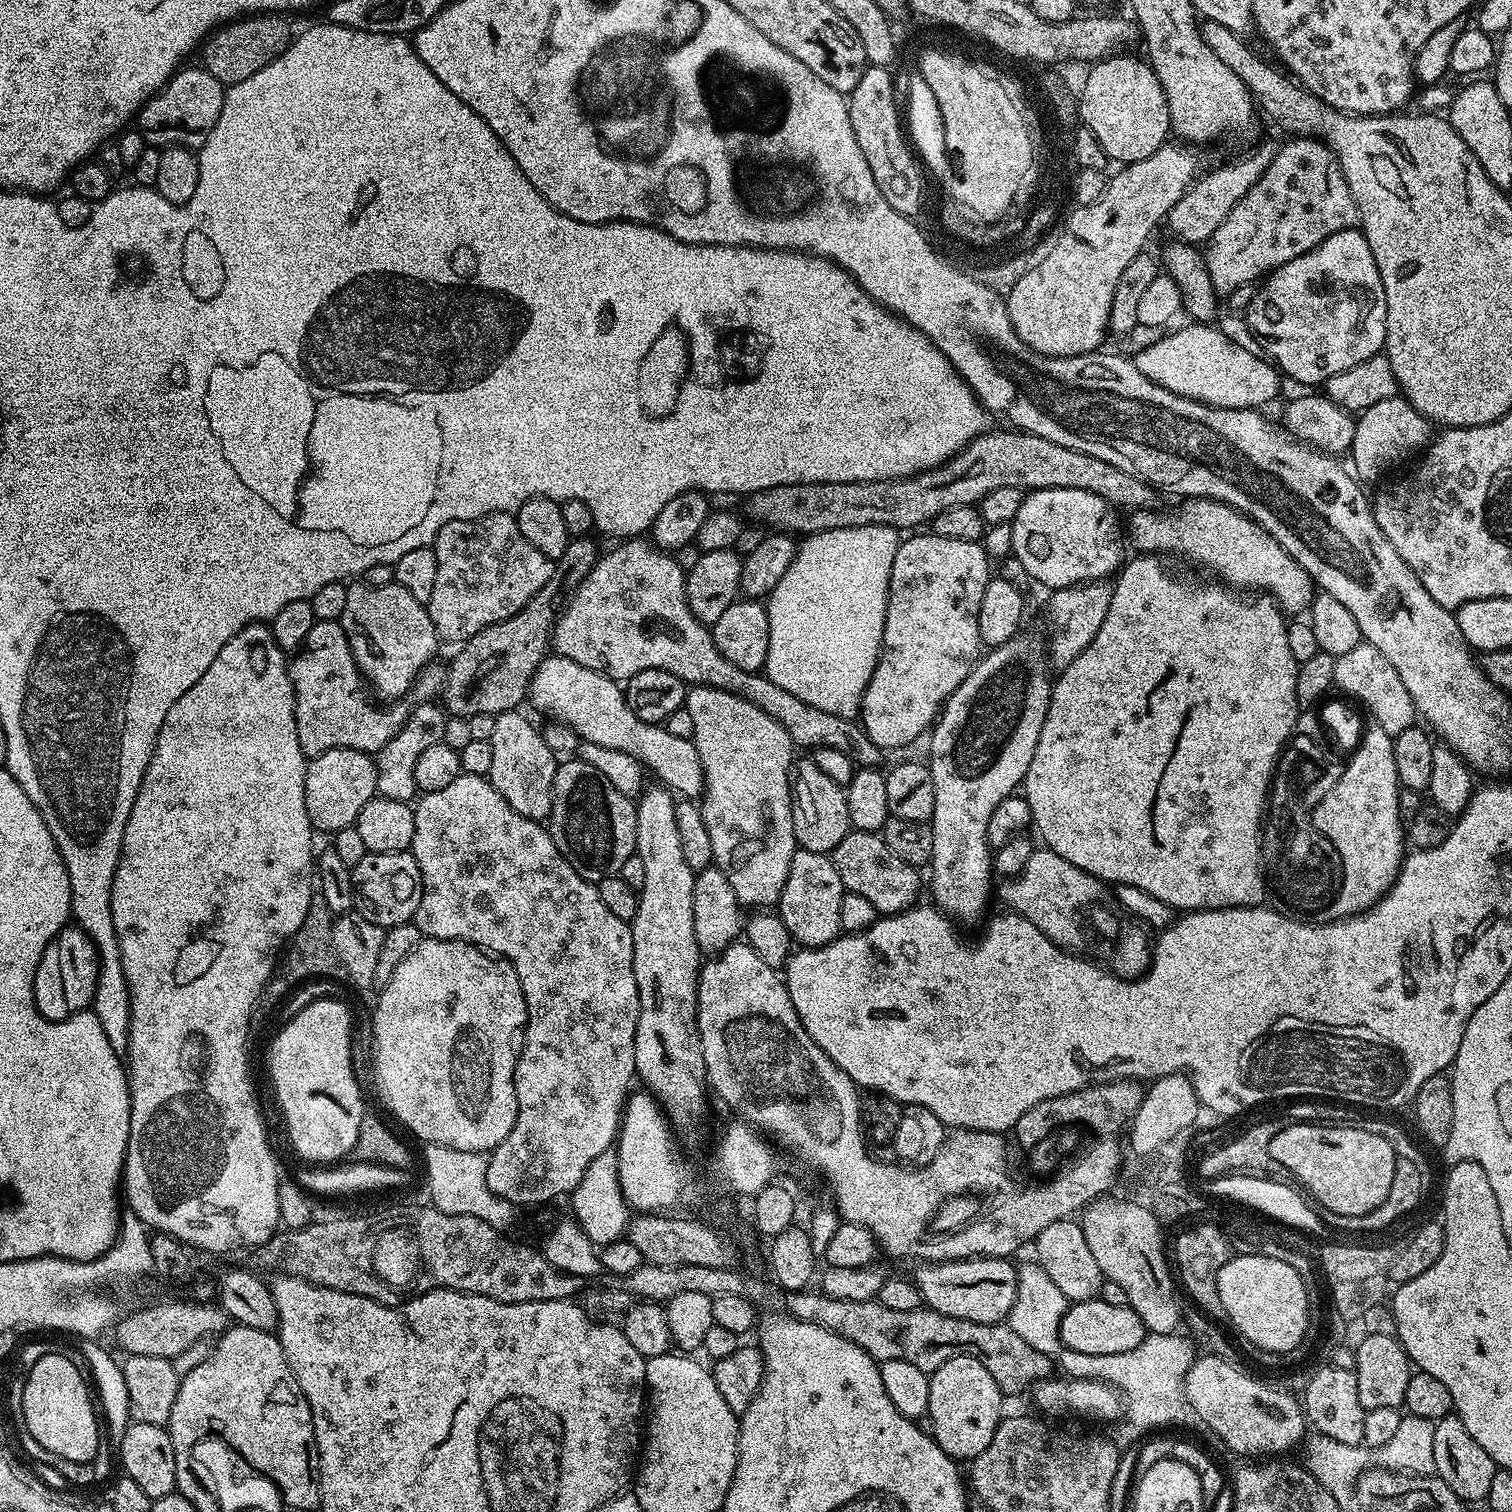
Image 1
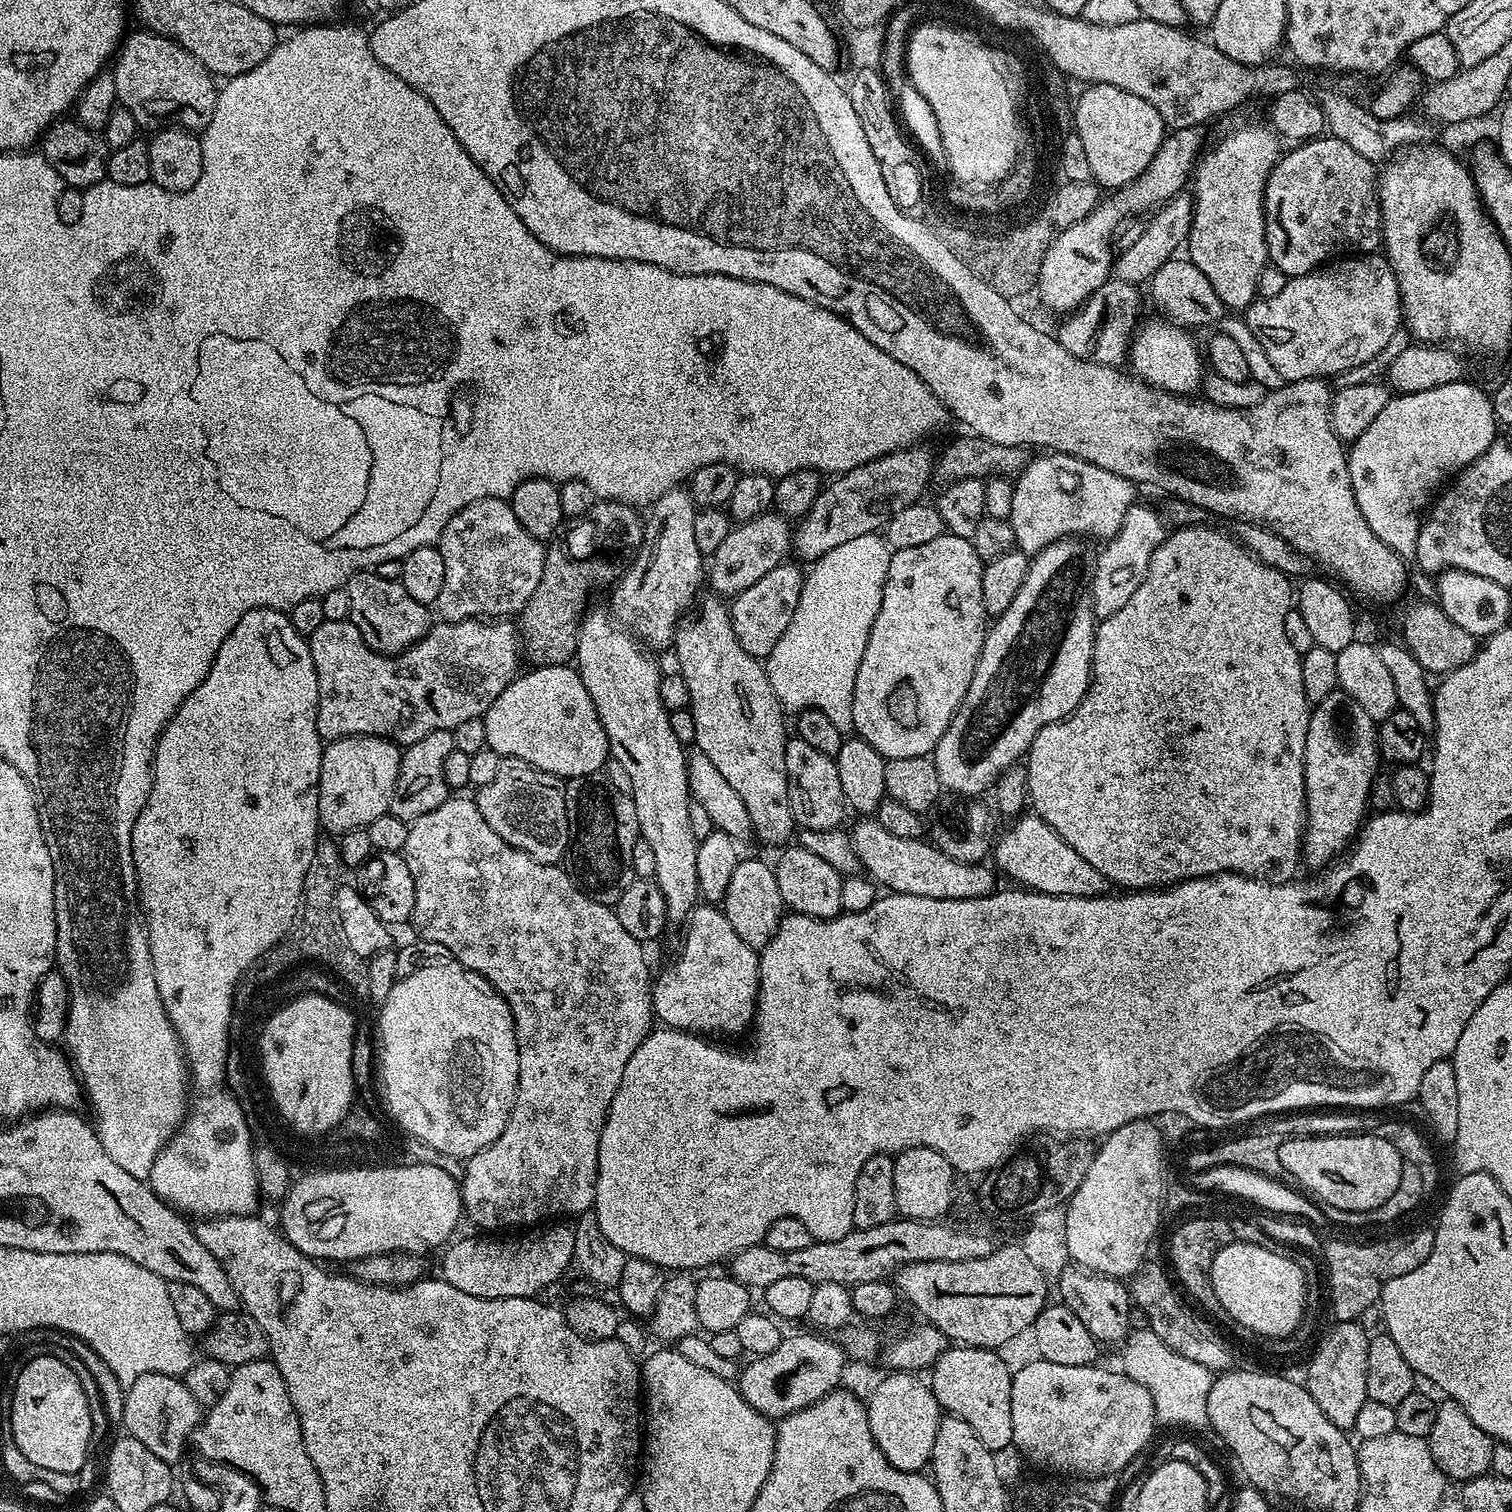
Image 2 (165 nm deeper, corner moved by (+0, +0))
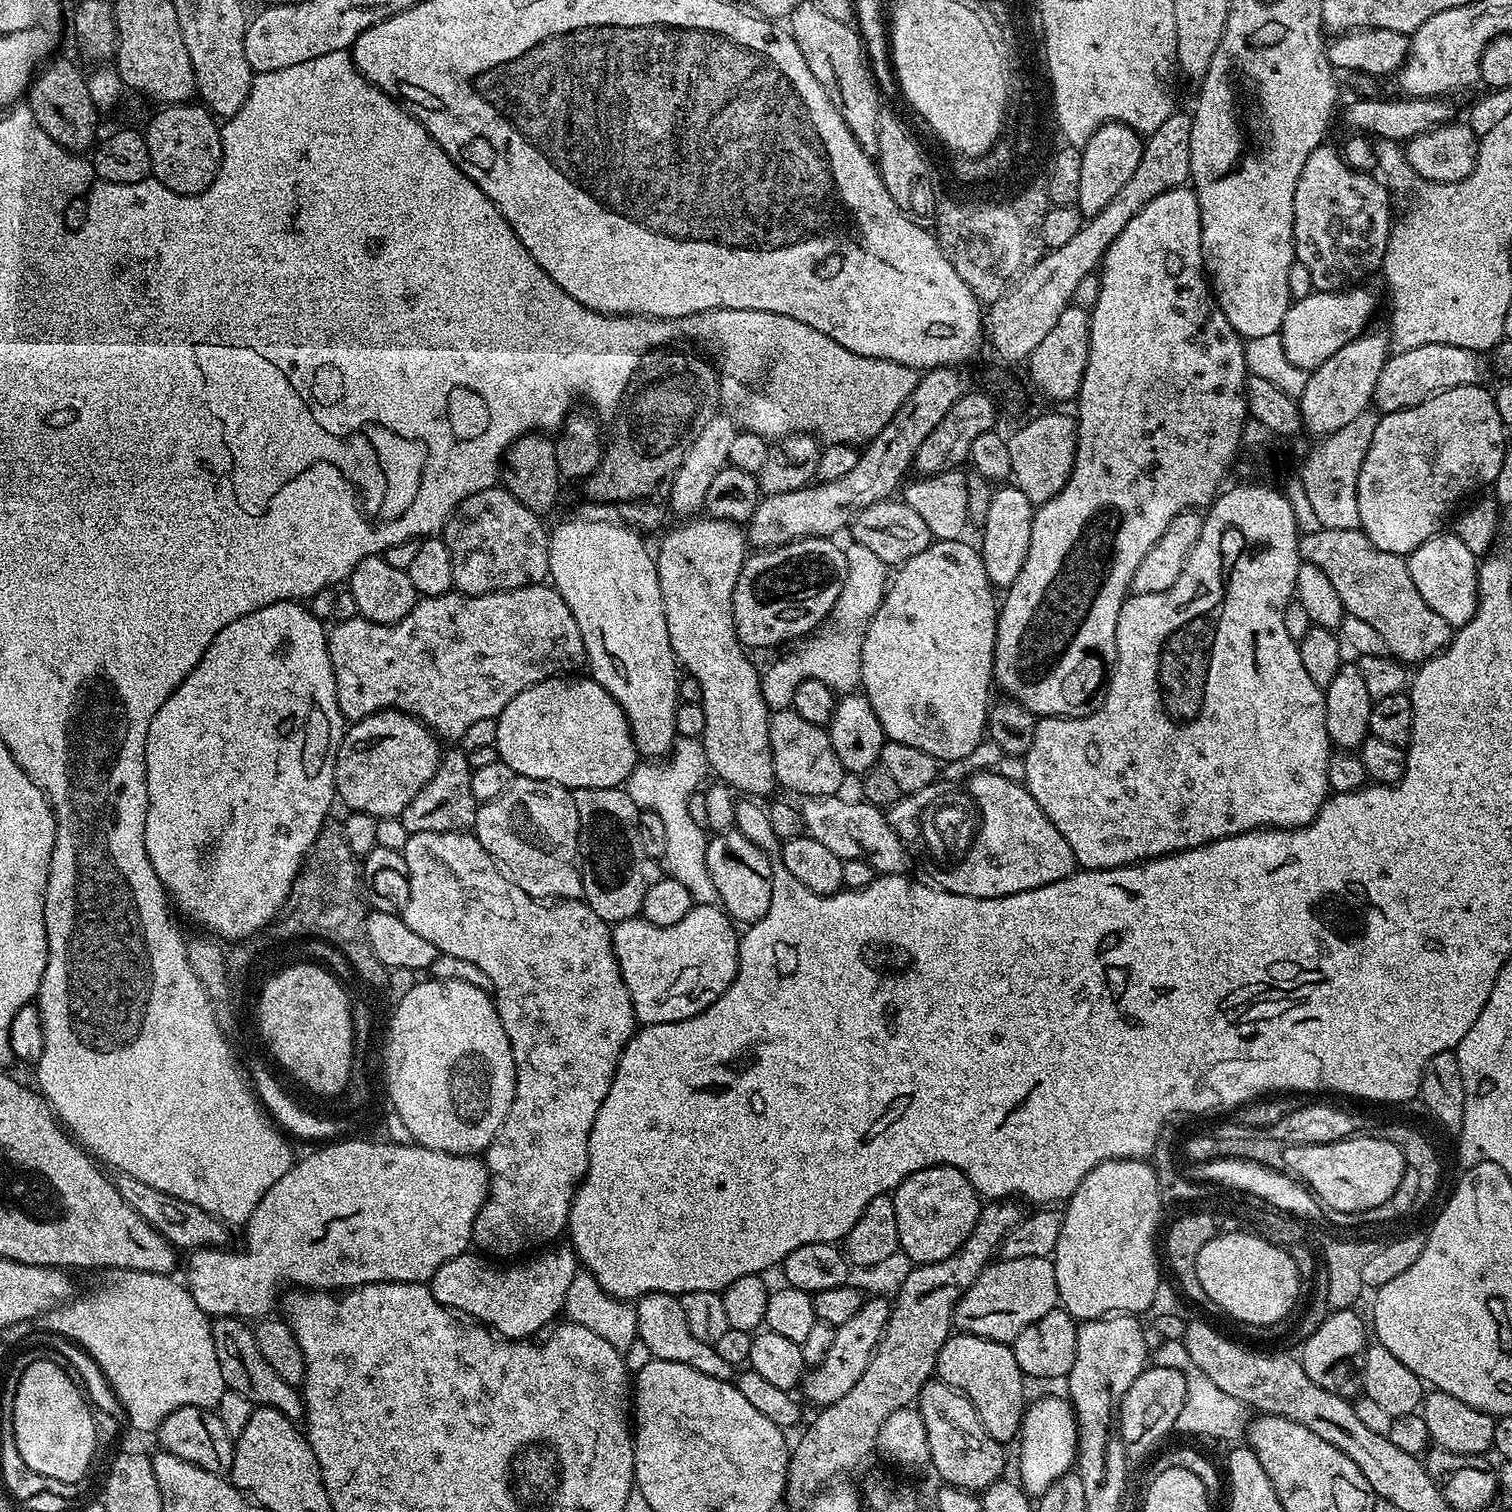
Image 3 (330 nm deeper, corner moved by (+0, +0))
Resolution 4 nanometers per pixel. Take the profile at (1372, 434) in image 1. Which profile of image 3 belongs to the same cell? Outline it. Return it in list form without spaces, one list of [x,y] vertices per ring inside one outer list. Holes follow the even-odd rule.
[[[1479,384],[1458,386],[1432,396],[1418,406],[1386,412],[1379,417],[1357,482],[1359,529],[1366,538],[1370,538],[1370,542],[1374,542],[1374,546],[1378,546],[1378,550],[1407,557],[1409,552],[1422,546],[1422,542],[1437,535],[1445,527],[1444,519],[1453,515],[1452,507],[1463,496],[1487,484],[1488,487],[1495,485],[1498,470],[1502,470],[1506,455],[1506,426],[1502,418],[1498,418],[1495,395],[1486,389]]]

